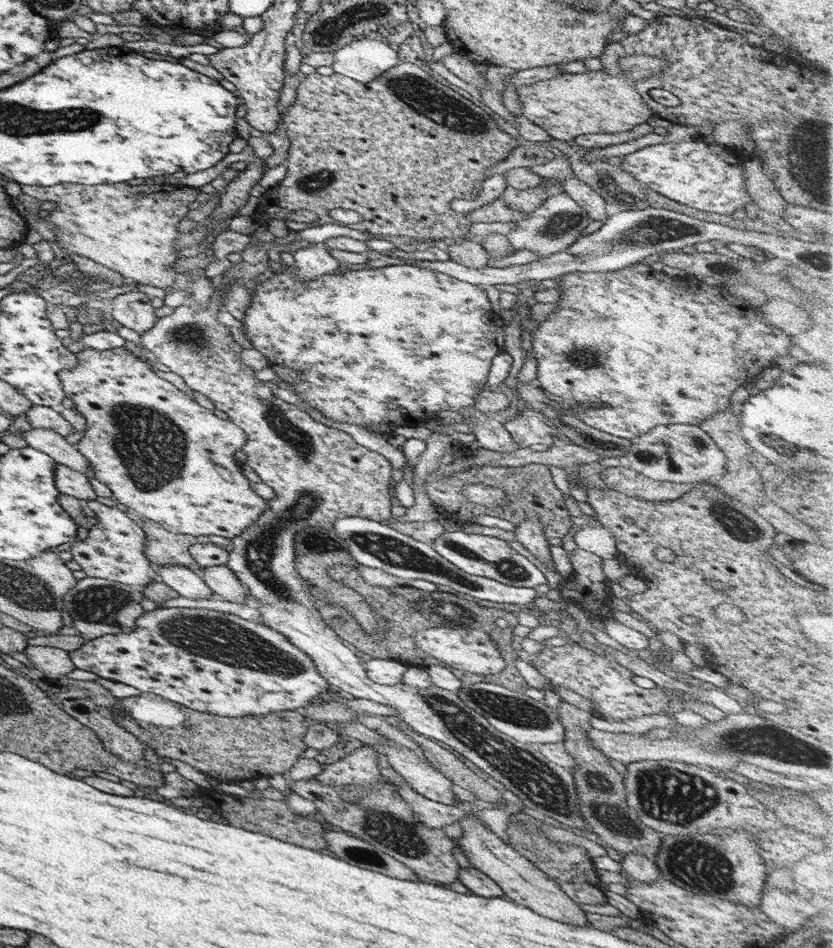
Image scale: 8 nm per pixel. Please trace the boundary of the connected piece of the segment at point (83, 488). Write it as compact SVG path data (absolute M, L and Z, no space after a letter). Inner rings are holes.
M56 464L54 468L55 489L79 501L95 501L96 499L88 479L82 472L75 472L67 466Z

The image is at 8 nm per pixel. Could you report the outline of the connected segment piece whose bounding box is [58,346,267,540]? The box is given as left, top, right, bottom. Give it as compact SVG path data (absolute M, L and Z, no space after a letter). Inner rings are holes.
M124 346L121 348L111 348L109 350L95 350L93 348L83 348L83 350L74 353L77 359L77 366L73 368L64 368L60 370L58 379L65 393L65 398L69 398L73 403L73 407L85 419L86 430L83 436L75 445L78 451L87 458L92 466L94 477L107 486L111 491L113 500L122 504L127 509L135 510L135 512L149 521L155 522L164 530L172 534L185 534L193 537L197 536L221 536L229 540L243 534L259 516L261 512L267 509L267 502L262 500L251 488L247 478L241 475L240 465L235 462L233 453L239 450L244 444L246 434L229 419L221 419L213 415L212 411L200 406L195 401L187 397L184 392L179 391L175 386L171 385L167 380L156 376L149 369L147 363L141 361L127 351Z

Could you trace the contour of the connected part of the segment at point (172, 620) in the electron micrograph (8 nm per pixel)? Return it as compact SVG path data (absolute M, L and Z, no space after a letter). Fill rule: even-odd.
M161 607L152 611L145 611L139 618L136 618L133 632L127 635L122 633L105 635L85 641L81 645L81 648L69 651L68 657L77 670L87 670L87 672L92 672L101 678L137 688L140 692L157 694L157 696L161 696L161 698L165 698L165 700L178 702L187 710L192 708L193 710L197 710L197 712L211 713L212 715L219 715L221 717L254 717L255 715L264 715L270 712L297 710L300 707L305 707L308 703L323 695L328 686L326 680L319 677L316 670L314 670L314 665L310 661L310 658L304 652L301 652L298 648L295 648L289 643L283 635L267 627L263 627L261 624L248 622L248 620L241 619L235 615L202 608Z

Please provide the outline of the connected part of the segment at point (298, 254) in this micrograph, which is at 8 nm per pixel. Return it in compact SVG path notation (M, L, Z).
M311 243L292 252L294 275L298 281L308 281L337 270L338 260L328 253L326 247L324 243Z

